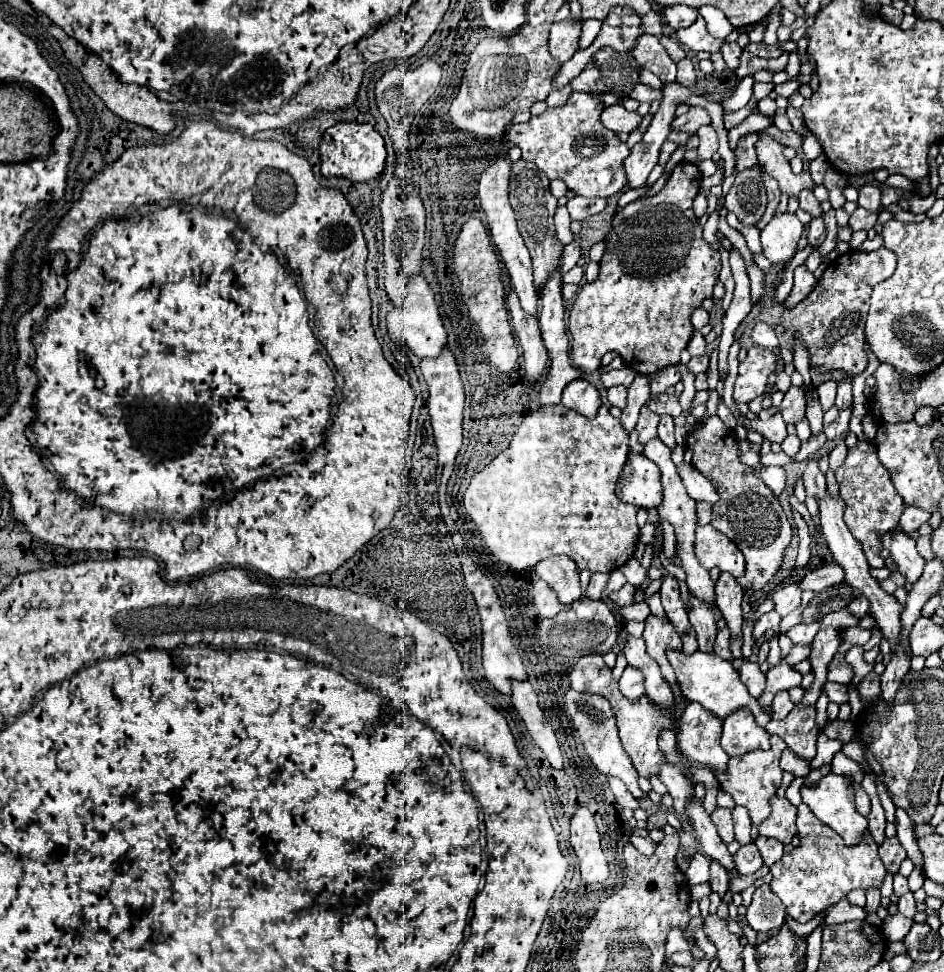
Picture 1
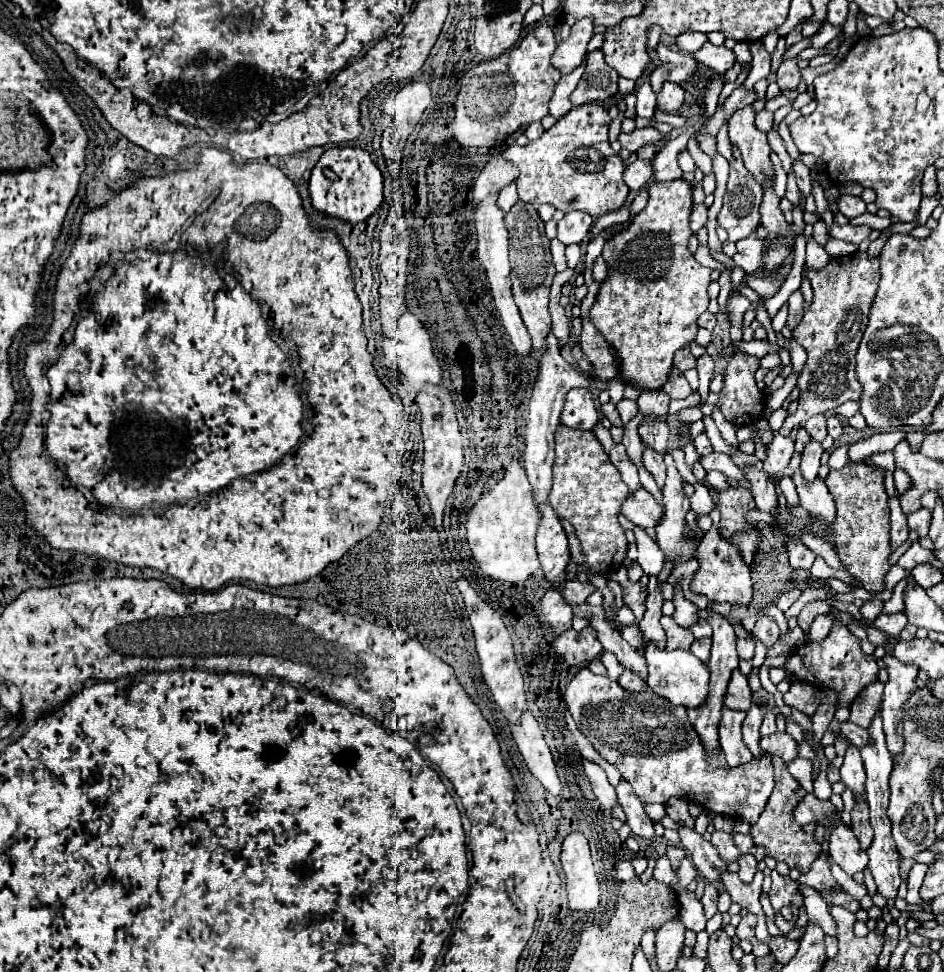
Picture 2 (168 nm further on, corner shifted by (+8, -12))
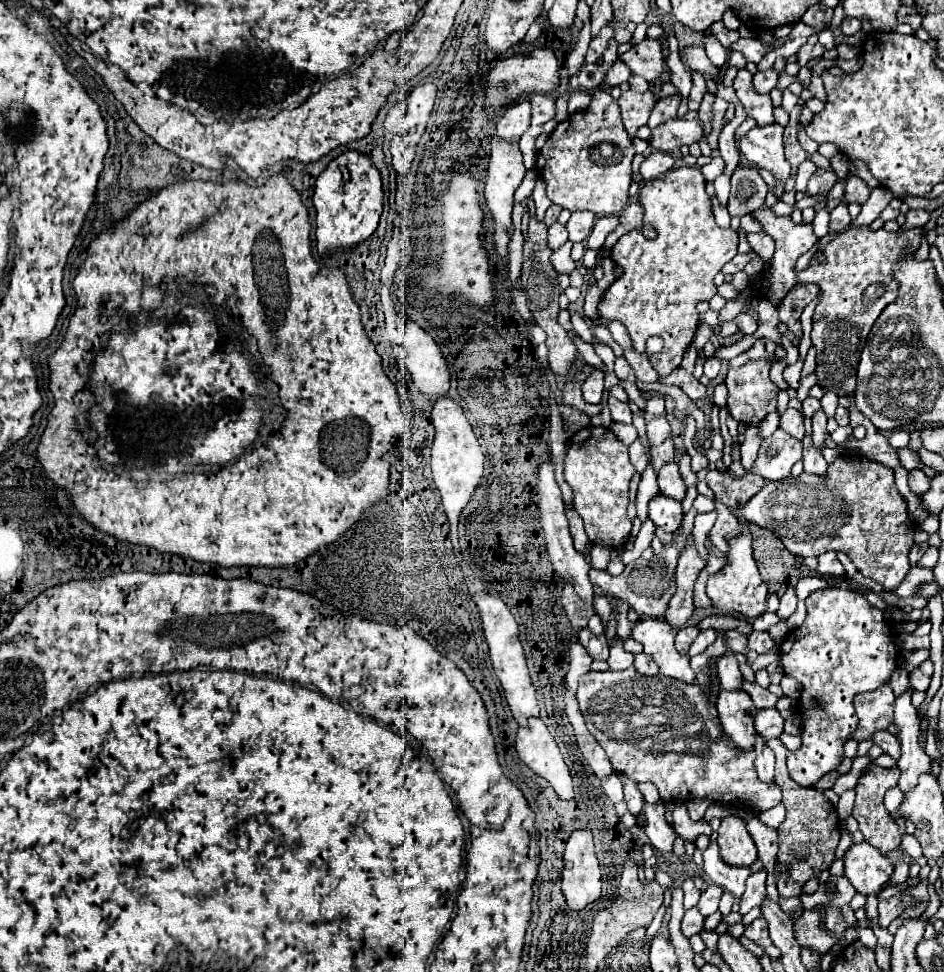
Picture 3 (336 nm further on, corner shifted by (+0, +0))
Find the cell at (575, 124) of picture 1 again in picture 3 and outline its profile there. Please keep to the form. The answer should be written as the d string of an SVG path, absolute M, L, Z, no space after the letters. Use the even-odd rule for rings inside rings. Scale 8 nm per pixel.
M604 89L594 91L584 111L558 123L546 145L536 153L536 173L546 183L548 199L568 211L592 211L596 217L622 213L628 205L632 183L632 139L622 127L618 101Z

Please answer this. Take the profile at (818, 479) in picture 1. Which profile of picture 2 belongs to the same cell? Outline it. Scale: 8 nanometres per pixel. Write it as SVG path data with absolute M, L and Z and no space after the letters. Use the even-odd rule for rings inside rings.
M810 439L810 443L806 443L806 447L802 451L802 465L800 465L806 481L814 481L816 479L822 453L824 453L824 449L822 449L822 445L818 441Z

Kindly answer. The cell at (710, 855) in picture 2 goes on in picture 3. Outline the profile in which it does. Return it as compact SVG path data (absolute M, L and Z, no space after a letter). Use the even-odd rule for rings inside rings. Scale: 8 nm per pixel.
M712 841L708 849L704 849L704 873L708 881L722 887L724 891L732 893L734 897L742 897L746 877L750 875L748 867L730 867L728 863L722 863L722 857L718 855L718 843Z

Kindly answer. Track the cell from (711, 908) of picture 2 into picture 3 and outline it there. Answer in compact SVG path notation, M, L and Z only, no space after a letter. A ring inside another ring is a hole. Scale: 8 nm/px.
M708 885L706 891L702 891L702 897L698 901L698 909L704 917L712 915L716 909L718 909L718 903L720 903L720 897L722 897L722 889L718 885Z

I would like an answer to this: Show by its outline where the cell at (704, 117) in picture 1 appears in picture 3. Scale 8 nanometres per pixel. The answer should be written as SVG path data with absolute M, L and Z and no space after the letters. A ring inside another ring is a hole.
M768 69L764 73L758 71L752 77L752 83L754 83L754 89L758 89L760 93L770 93L776 87L776 79L778 79L778 73L774 69Z

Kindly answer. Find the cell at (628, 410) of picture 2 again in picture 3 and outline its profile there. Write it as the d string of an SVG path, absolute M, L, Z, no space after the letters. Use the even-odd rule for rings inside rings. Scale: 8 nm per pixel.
M654 397L654 399L648 399L646 401L646 409L644 409L648 415L664 415L664 399L662 397Z

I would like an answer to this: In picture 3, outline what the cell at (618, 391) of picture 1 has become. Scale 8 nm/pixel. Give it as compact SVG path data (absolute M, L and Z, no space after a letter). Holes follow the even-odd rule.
M608 397L608 407L612 411L612 419L614 421L620 421L620 423L632 423L632 411L628 409L626 403L614 399L614 397Z

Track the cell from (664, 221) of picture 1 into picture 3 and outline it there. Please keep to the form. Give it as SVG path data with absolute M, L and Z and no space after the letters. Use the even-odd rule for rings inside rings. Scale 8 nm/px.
M678 167L674 171L668 171L666 175L646 181L640 199L644 207L644 225L656 229L654 239L646 239L642 229L634 229L618 239L618 243L612 247L612 259L616 265L622 267L622 275L606 289L598 313L604 319L618 319L624 325L628 325L628 333L632 337L632 345L636 351L646 353L646 341L652 335L662 337L664 347L648 355L652 367L658 371L660 377L668 377L674 369L680 367L682 355L692 343L692 337L698 327L698 301L710 301L716 295L714 277L716 273L736 255L738 247L738 233L734 229L720 229L714 223L714 215L710 209L710 197L704 191L704 177L700 169L696 167Z

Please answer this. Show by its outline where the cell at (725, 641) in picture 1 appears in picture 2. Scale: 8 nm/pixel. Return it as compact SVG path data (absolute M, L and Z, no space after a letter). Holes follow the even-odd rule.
M702 637L702 639L696 639L690 647L690 653L696 655L702 663L706 663L706 659L710 657L710 637Z

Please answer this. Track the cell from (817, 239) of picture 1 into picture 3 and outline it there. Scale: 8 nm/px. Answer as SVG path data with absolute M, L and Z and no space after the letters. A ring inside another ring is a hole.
M840 203L836 209L830 211L830 233L840 233L850 225L850 215L848 215L848 207L844 203Z

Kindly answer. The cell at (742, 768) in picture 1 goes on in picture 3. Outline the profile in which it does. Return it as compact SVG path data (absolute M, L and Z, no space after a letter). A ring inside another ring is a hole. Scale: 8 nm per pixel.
M634 667L622 671L588 671L580 677L576 697L588 731L608 753L612 767L634 781L654 783L662 801L692 801L710 797L716 803L744 807L758 813L776 807L782 799L782 791L774 783L762 783L758 779L754 771L754 751L748 753L738 749L726 733L722 733L716 709L720 682L716 669L712 669L711 673L713 686L711 691L705 692L696 685L686 685L664 675L644 677L636 673Z

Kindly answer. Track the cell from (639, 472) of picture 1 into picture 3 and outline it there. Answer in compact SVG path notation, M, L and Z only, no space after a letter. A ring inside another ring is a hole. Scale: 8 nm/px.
M658 493L654 499L650 499L648 513L650 513L650 519L654 521L654 525L662 527L668 533L674 533L682 523L680 503L672 497L662 495L662 493Z

